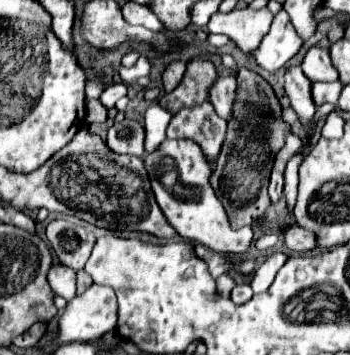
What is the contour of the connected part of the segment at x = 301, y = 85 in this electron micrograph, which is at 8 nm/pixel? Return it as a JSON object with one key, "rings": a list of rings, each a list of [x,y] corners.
{"rings":[[[299,65],[285,71],[285,93],[289,95],[291,107],[299,115],[301,123],[305,125],[307,135],[311,135],[311,131],[307,129],[307,123],[315,113],[315,105],[311,99],[311,81],[307,81],[307,77],[303,77]]]}

